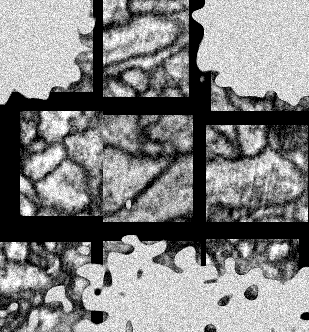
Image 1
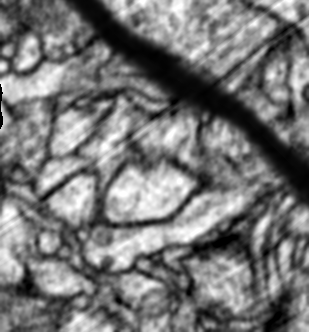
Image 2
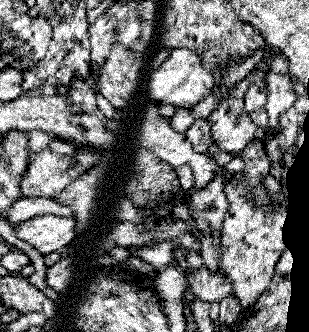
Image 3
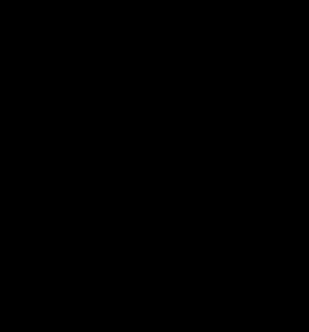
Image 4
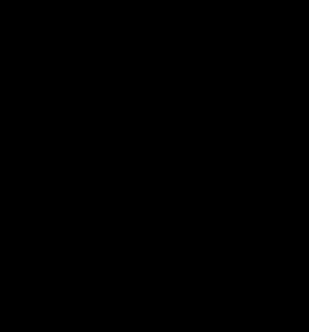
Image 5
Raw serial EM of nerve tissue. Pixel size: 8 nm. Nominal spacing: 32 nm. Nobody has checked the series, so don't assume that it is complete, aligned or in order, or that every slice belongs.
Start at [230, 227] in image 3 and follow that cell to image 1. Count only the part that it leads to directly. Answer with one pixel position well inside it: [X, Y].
[294, 129]

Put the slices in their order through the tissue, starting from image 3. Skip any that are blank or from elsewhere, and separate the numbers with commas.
3, 2, 1

